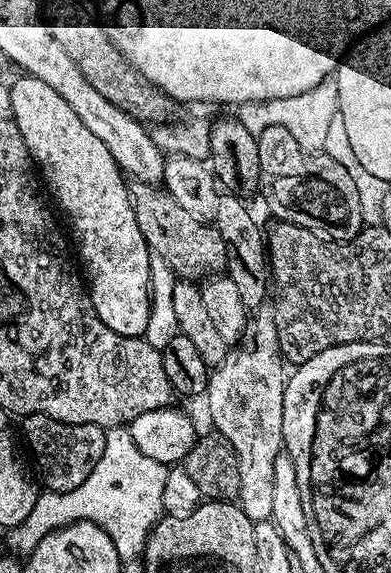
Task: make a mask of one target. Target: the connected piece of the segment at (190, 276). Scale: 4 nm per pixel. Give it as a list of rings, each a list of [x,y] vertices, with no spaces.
[[[134,183],[130,187],[133,212],[137,216],[137,228],[145,236],[152,254],[161,256],[165,264],[179,280],[206,280],[222,275],[227,269],[225,240],[221,240],[214,225],[201,221],[190,212],[185,212],[166,189],[149,184]]]

